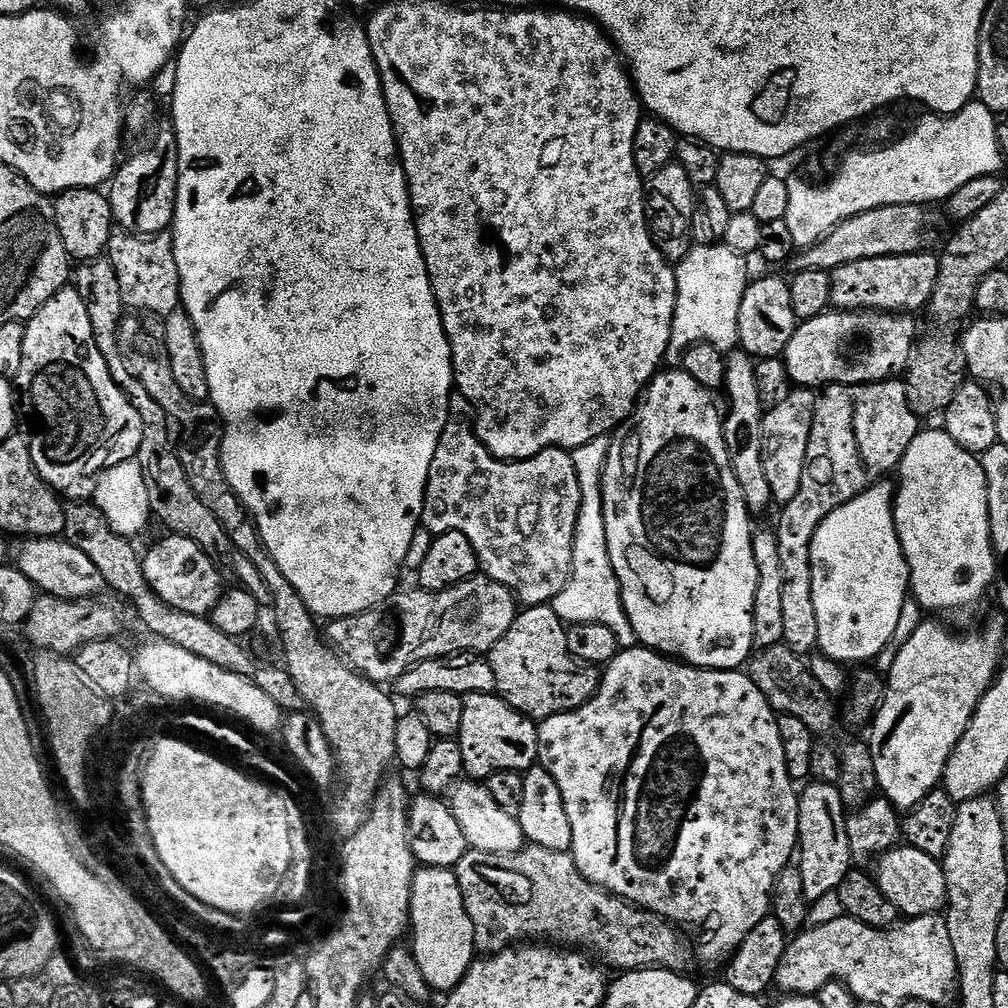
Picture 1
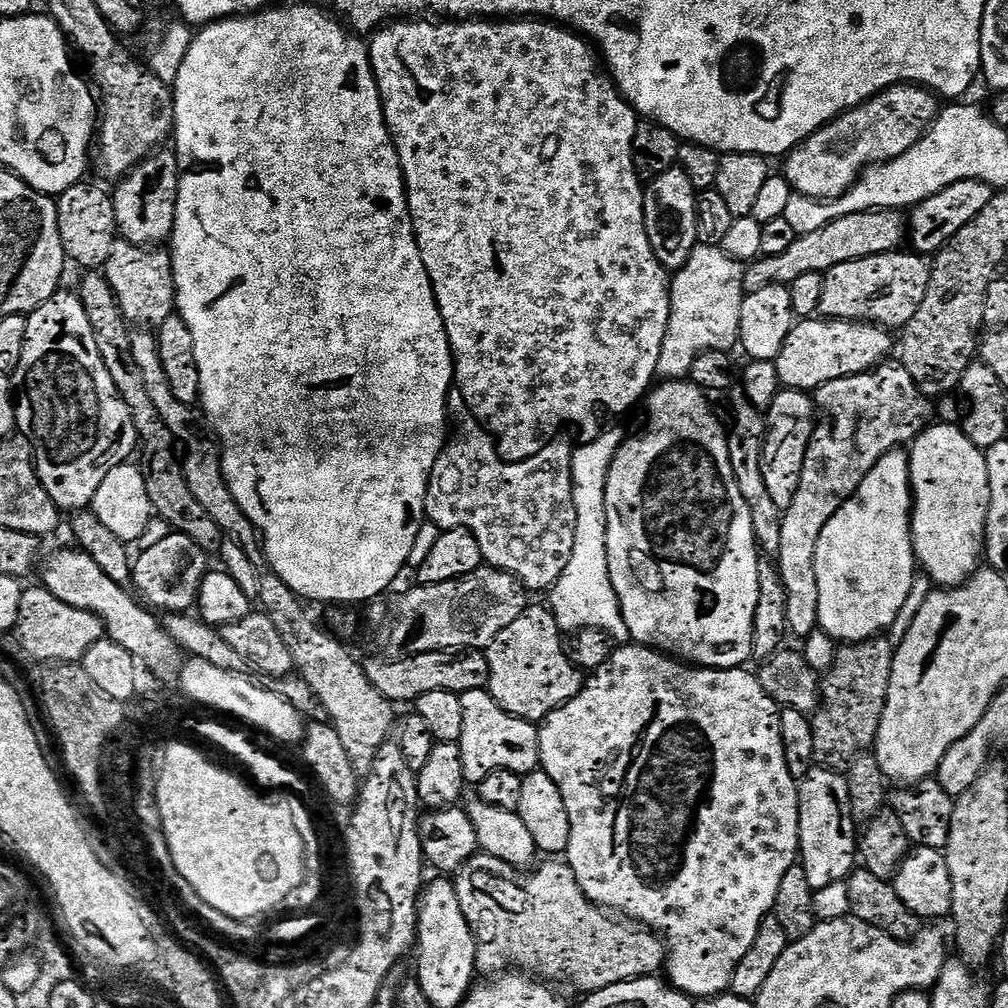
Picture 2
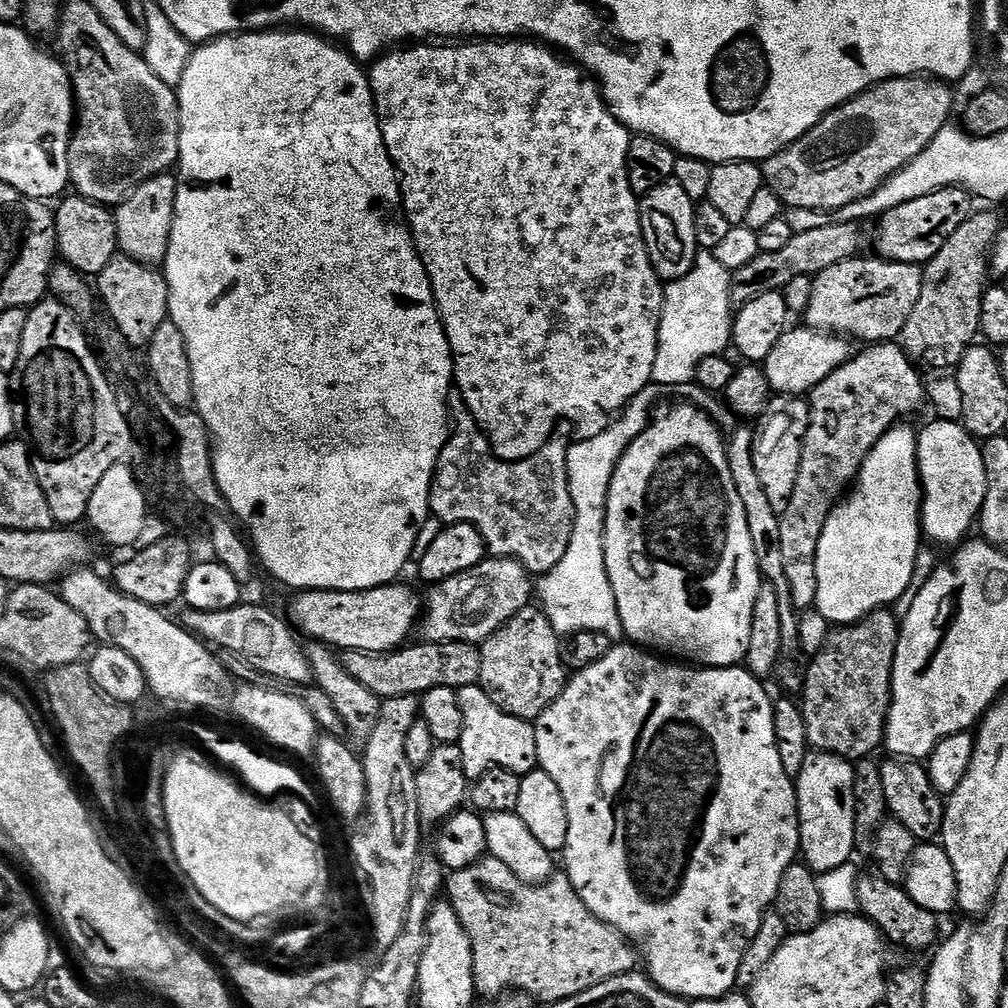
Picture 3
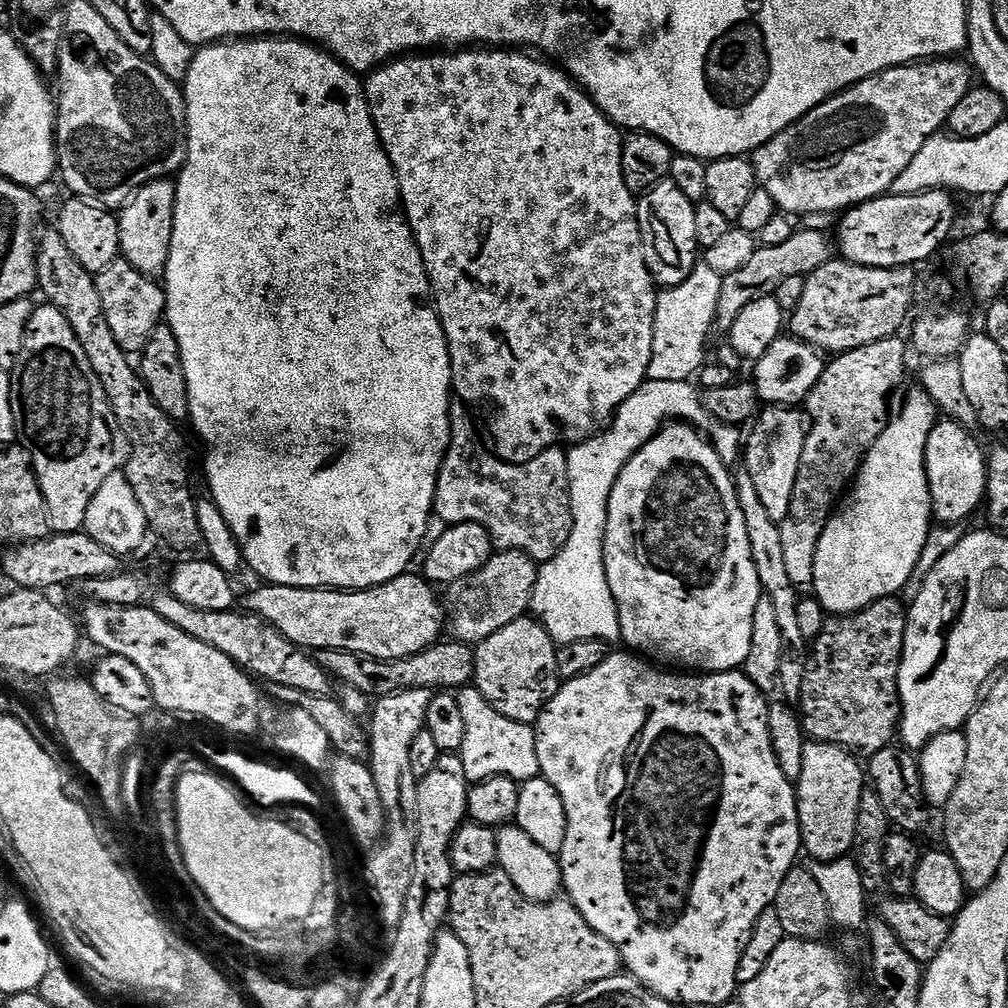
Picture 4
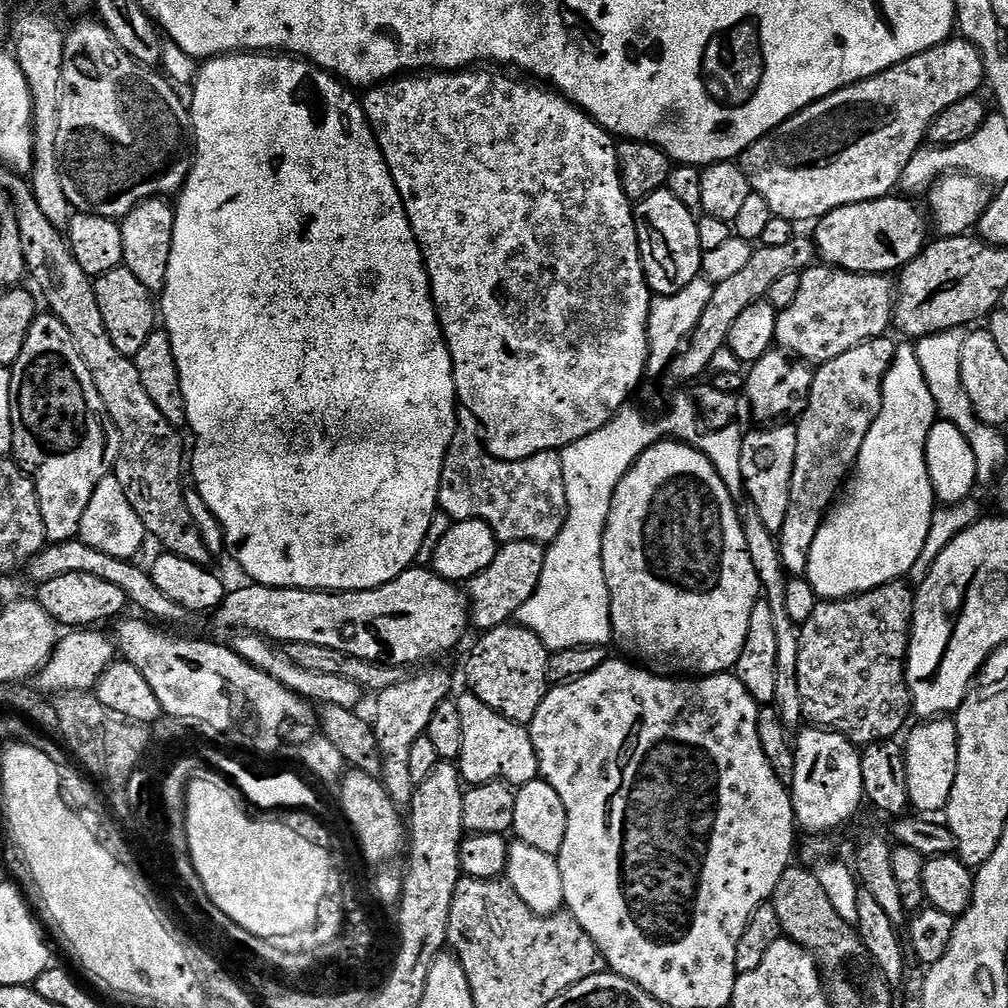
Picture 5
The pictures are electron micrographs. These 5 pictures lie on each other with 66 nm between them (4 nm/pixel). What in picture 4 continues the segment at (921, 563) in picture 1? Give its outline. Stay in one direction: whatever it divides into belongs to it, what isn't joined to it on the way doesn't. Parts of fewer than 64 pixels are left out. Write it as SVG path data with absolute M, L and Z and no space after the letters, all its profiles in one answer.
M947 418L937 419L926 438L926 454L924 465L928 471L928 485L932 495L932 515L941 525L957 525L962 522L976 507L983 505L988 490L988 466L986 463L985 449L980 449L980 444L971 436L965 425Z

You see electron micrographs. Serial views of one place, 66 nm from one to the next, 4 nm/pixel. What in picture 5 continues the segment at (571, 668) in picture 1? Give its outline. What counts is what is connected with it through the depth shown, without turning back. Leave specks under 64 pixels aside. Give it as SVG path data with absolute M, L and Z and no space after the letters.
M515 622L487 629L481 636L484 637L473 646L472 653L468 656L467 691L510 722L525 726L531 724L550 687L550 650L544 645L542 638L538 638L538 634Z

